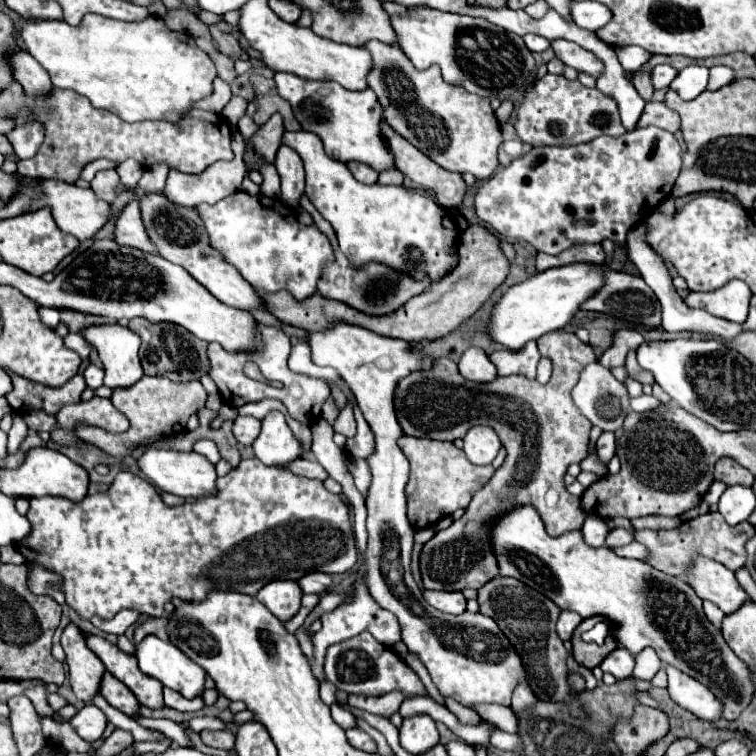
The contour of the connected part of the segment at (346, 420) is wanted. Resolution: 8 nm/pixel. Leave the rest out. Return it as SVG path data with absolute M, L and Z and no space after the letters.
M349 405L339 413L339 417L333 423L333 429L335 429L335 433L341 433L345 437L355 435L355 419L353 419L353 409Z

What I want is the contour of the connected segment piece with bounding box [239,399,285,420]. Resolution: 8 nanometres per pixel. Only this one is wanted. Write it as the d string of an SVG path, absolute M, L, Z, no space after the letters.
M263 399L259 403L247 403L247 405L243 405L239 409L239 415L250 415L261 420L273 409L279 409L279 411L285 413L285 407L279 401L275 401L275 399Z

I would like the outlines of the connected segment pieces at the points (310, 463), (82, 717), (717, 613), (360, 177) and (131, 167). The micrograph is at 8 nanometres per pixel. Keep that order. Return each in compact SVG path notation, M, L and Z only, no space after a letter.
M297 459L297 461L291 461L289 465L283 465L285 469L289 469L291 473L295 475L303 475L303 477L313 477L313 479L319 479L323 481L327 477L325 469L321 465L317 465L317 461L311 459Z
M93 703L85 705L75 717L71 717L69 721L59 717L57 713L53 715L53 719L57 721L65 721L69 725L73 725L73 729L79 733L79 737L83 737L85 741L97 741L103 731L105 731L105 725L107 725L107 717L103 715L103 711L99 707L95 707Z
M703 601L703 611L709 622L711 622L716 628L720 629L722 620L725 614L715 604L710 601Z
M351 161L347 166L353 176L358 181L361 181L361 183L365 183L365 185L373 185L373 183L377 181L377 173L375 173L369 165L357 161Z
M127 159L127 161L123 161L123 163L117 167L117 173L119 173L121 181L123 181L127 187L135 187L137 181L141 179L141 175L143 175L143 167L141 167L135 159Z

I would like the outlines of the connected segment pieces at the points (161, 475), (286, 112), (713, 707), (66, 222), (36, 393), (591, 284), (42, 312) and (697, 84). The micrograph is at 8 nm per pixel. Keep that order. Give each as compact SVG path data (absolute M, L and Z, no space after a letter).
M147 449L143 457L139 459L139 467L145 473L147 481L153 483L157 489L175 493L181 497L207 497L211 493L217 493L217 473L215 465L211 461L205 461L195 451L183 453L183 451L165 451L165 449Z
M253 75L251 83L255 87L255 103L257 103L257 113L253 117L255 123L263 125L275 111L279 111L283 115L287 131L299 131L301 129L301 125L293 117L291 105L277 93L273 79L263 79L259 75Z
M667 665L667 677L669 677L669 695L671 699L681 705L683 709L691 711L703 721L717 721L721 719L721 701L713 695L713 691L705 685L701 685L697 679L685 675L683 671Z
M43 179L41 187L43 187L45 195L33 203L31 211L41 209L41 207L51 207L57 227L63 233L77 237L79 241L87 241L91 237L95 237L95 233L111 219L111 205L107 201L99 199L91 187L85 189L85 187L77 187L75 183L65 183L65 181L55 181L55 179Z
M9 371L9 375L13 379L13 391L7 395L7 401L17 413L41 409L49 415L55 415L61 407L81 401L81 393L87 387L81 375L75 375L61 387L39 385L39 383L19 377L11 371Z
M573 263L535 273L527 281L513 285L493 309L489 327L491 337L497 343L503 343L507 349L519 351L527 341L537 341L545 333L563 329L579 311L581 303L585 303L589 297L593 297L593 293L597 293L597 289L601 289L601 285L605 285L607 269L609 263Z
M39 307L39 317L41 317L41 323L45 323L49 329L55 329L59 325L59 313L57 313L57 309Z
M689 65L685 69L681 69L677 73L677 77L673 79L673 85L669 85L673 91L679 93L681 99L691 101L695 99L699 93L705 91L709 79L709 69L707 67L697 67L697 65Z

